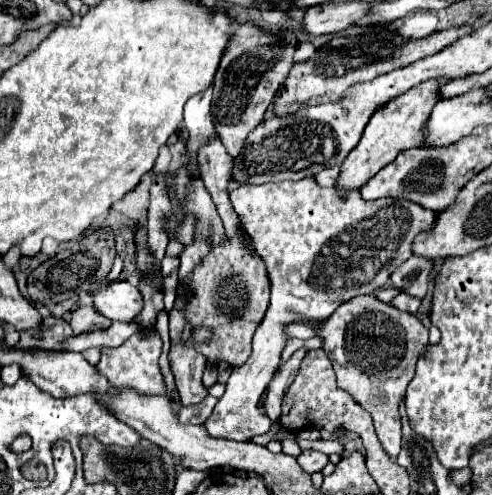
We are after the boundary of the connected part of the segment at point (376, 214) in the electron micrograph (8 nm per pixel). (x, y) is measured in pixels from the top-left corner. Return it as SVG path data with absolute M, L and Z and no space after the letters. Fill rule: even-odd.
M315 176L303 178L299 182L275 182L275 184L241 184L231 192L231 204L239 214L245 232L251 236L257 254L265 260L269 280L271 280L271 302L265 312L263 322L259 324L253 336L253 354L249 362L241 368L235 368L227 380L227 390L213 408L213 414L205 420L203 428L213 438L225 440L249 440L251 436L265 434L271 426L271 420L261 416L257 402L265 392L265 386L273 378L273 372L279 366L279 356L287 344L283 326L289 322L307 322L307 320L325 320L331 316L343 302L359 296L373 294L389 282L391 270L397 270L413 252L413 238L423 230L431 230L435 216L431 210L425 210L409 200L399 198L379 198L367 202L361 198L359 190L351 190L345 198L333 196L333 188L321 188Z

